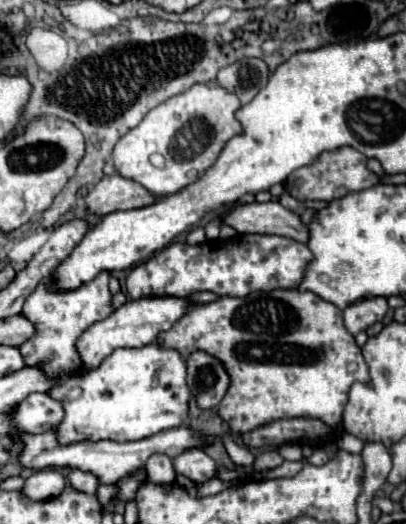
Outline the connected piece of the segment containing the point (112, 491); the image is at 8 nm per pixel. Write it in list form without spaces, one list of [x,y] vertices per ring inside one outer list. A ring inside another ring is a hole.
[[[100,486],[98,488],[98,492],[96,492],[96,496],[98,496],[98,502],[100,502],[100,506],[104,508],[114,496],[116,496],[116,486]]]

